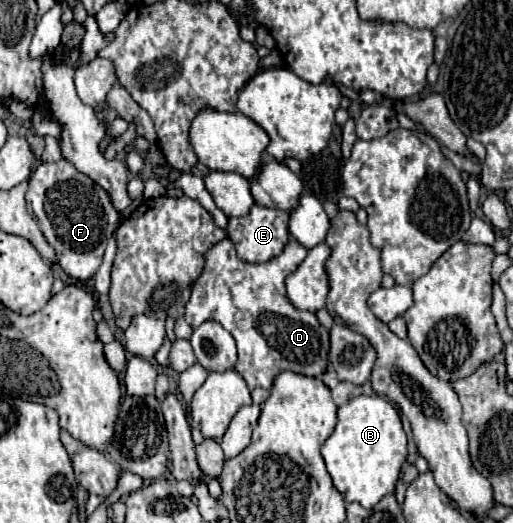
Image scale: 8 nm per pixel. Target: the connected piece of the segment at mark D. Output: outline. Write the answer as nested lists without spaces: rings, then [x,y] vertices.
[[[230,239],[216,243],[206,253],[204,271],[192,287],[184,319],[192,327],[208,319],[218,321],[238,341],[238,361],[234,369],[250,389],[270,389],[278,371],[294,371],[310,377],[320,377],[328,371],[330,331],[322,327],[314,313],[296,309],[286,299],[286,275],[290,275],[306,255],[308,249],[296,239],[290,239],[278,257],[258,265],[240,261]]]

